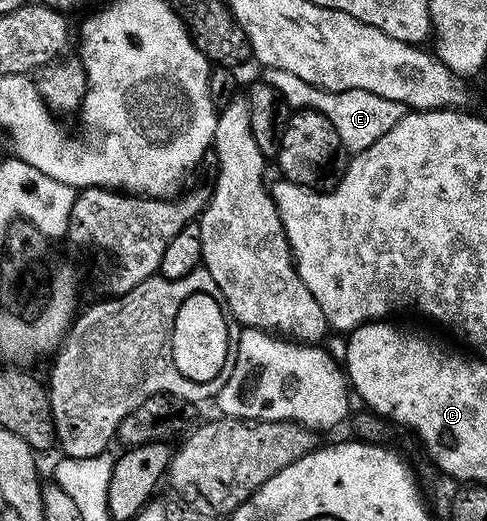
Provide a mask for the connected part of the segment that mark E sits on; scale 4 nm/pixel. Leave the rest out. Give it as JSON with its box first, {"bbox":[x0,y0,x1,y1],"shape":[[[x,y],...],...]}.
{"bbox":[264,68,408,154],"shape":[[[266,68],[264,78],[272,86],[276,86],[276,90],[280,90],[284,102],[291,109],[311,108],[324,114],[324,118],[328,118],[328,122],[336,126],[336,134],[340,134],[342,147],[350,154],[363,152],[365,148],[372,146],[372,142],[376,142],[376,138],[384,138],[384,134],[388,134],[388,130],[392,130],[392,126],[396,126],[396,122],[400,122],[400,118],[404,118],[408,111],[406,105],[380,98],[380,94],[372,94],[368,90],[329,92],[317,88],[304,82],[304,78],[296,78],[296,74],[288,74],[288,70]]]}

